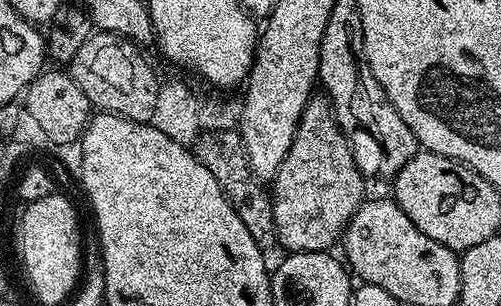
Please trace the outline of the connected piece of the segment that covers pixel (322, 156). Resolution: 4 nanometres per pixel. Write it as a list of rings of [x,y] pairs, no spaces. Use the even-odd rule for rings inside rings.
[[[311,97],[308,101],[292,137],[292,149],[288,149],[284,165],[280,165],[272,180],[274,224],[278,227],[276,243],[279,248],[287,247],[285,250],[290,253],[330,251],[333,243],[343,238],[350,218],[367,194],[367,180],[356,165],[350,142],[338,128],[331,100],[321,98]]]

